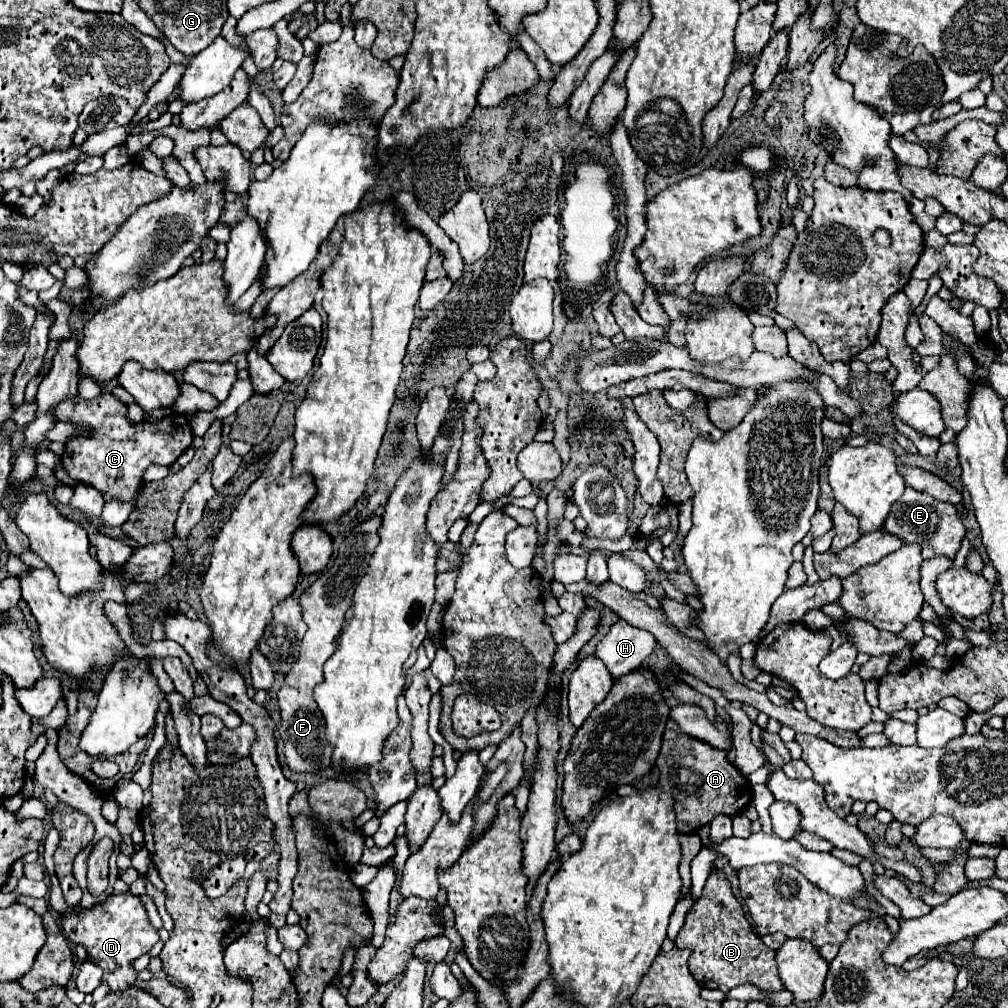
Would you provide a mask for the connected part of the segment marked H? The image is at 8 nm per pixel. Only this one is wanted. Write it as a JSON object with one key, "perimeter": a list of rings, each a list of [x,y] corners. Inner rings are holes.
{"perimeter":[[[617,621],[599,641],[595,657],[607,665],[613,679],[619,679],[635,671],[653,653],[655,645],[657,641],[649,631]]]}

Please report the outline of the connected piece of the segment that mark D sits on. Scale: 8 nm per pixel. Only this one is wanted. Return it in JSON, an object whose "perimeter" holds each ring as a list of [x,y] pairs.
{"perimeter":[[[131,893],[109,897],[97,907],[85,909],[77,915],[63,915],[61,929],[71,943],[83,945],[87,949],[89,959],[103,969],[103,981],[109,985],[111,991],[135,983],[137,971],[131,969],[131,961],[149,953],[149,949],[159,941],[157,929],[149,923],[145,905],[141,903],[139,897]]]}

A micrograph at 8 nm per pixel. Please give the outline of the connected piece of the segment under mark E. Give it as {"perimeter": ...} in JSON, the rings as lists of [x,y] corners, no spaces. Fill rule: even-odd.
{"perimeter":[[[905,487],[905,493],[895,501],[895,507],[891,507],[891,515],[887,515],[887,523],[883,525],[883,531],[899,539],[905,539],[905,545],[919,541],[923,559],[933,559],[941,555],[955,557],[957,549],[961,547],[961,539],[965,537],[965,525],[955,505],[937,501],[931,495],[919,493],[911,487]]]}

